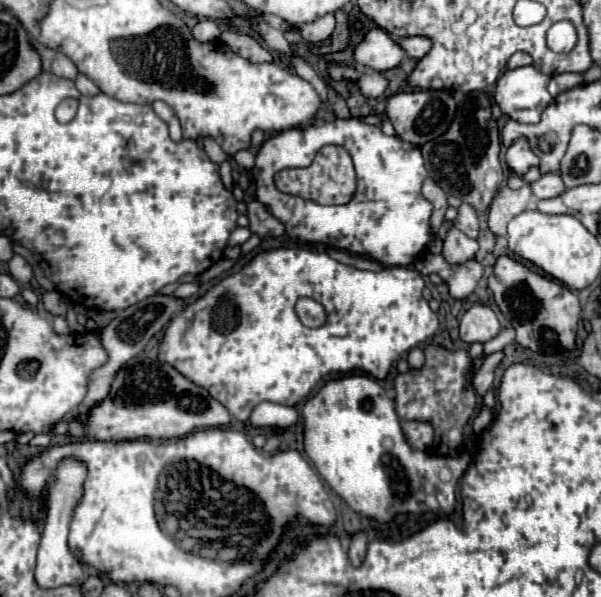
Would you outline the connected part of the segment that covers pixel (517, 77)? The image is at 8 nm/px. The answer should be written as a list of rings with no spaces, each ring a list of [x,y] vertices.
[[[525,65],[525,67],[517,67],[517,69],[507,69],[497,85],[495,85],[495,101],[501,107],[503,113],[507,113],[511,119],[519,121],[519,123],[537,123],[543,109],[551,103],[551,95],[547,91],[547,83],[551,77],[547,77],[545,73],[541,73],[535,65]]]

